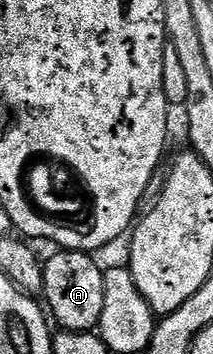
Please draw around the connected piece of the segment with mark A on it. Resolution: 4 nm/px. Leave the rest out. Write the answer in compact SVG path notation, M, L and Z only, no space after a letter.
M60 249L55 253L59 254L48 257L43 264L43 294L50 317L54 321L56 318L63 330L94 331L101 320L101 308L105 308L104 267L98 266L91 259L94 257L82 250Z

